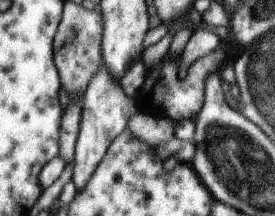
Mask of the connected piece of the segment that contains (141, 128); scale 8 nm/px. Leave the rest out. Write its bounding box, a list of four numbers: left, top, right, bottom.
[127,110,175,147]

